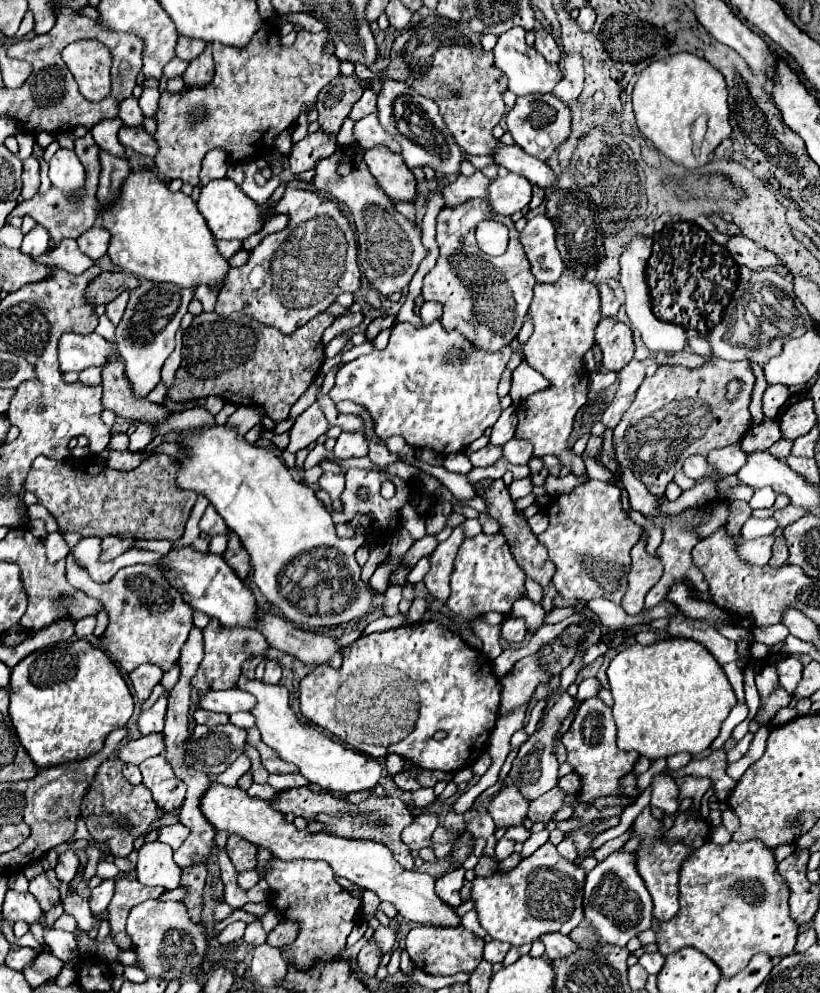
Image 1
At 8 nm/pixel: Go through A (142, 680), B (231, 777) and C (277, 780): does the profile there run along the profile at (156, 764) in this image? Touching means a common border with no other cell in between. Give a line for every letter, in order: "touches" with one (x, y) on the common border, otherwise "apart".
A: apart
B: apart
C: apart

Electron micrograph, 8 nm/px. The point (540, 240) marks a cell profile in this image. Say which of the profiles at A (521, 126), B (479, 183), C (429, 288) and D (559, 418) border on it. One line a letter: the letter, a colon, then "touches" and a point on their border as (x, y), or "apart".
A: apart
B: apart
C: touches (527, 258)
D: touches (551, 282)

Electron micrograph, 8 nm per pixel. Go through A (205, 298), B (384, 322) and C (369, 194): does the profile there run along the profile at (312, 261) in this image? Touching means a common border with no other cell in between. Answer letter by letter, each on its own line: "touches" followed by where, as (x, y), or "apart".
A: touches (215, 301)
B: apart
C: touches (352, 226)

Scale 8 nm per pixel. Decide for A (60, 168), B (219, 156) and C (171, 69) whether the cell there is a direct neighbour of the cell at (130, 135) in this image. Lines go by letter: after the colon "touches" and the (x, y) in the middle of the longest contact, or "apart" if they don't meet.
A: apart
B: apart
C: apart

